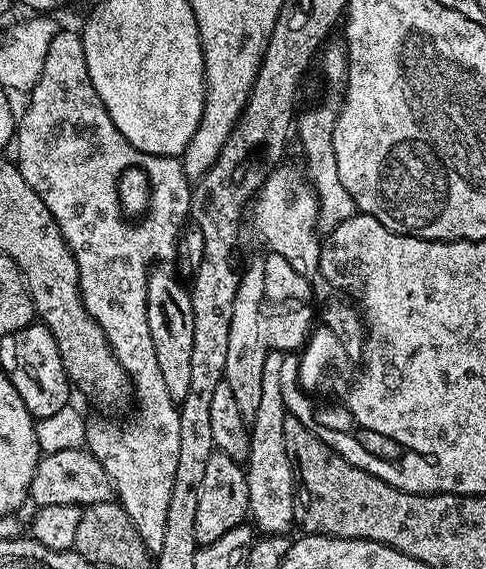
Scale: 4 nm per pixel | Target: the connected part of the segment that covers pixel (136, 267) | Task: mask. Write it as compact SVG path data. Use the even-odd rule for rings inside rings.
M59 29L58 34L48 47L48 56L44 59L44 72L40 80L28 92L30 103L26 111L21 111L16 122L16 147L18 170L28 180L28 184L44 200L48 212L56 220L78 269L78 287L84 300L84 308L90 318L100 324L116 360L130 378L134 415L127 426L105 426L102 422L91 421L86 427L85 449L108 472L108 480L114 486L116 500L128 512L128 520L136 524L140 540L144 540L146 549L157 552L164 544L164 527L168 517L168 500L172 496L172 480L176 480L176 463L180 460L180 416L179 403L168 396L168 387L160 373L156 361L156 348L152 344L152 332L148 332L148 280L152 264L170 264L178 250L178 233L182 225L188 222L192 211L192 182L187 178L181 161L177 157L169 158L159 154L140 152L112 124L112 116L104 108L96 88L92 88L92 76L88 76L88 64L84 61L84 44L77 29ZM128 168L140 168L148 176L150 201L146 212L133 226L122 209L118 199L118 181Z

